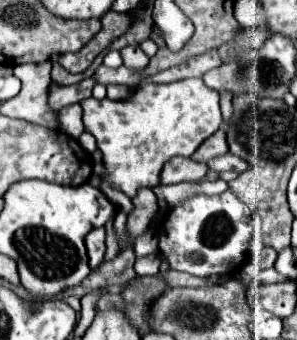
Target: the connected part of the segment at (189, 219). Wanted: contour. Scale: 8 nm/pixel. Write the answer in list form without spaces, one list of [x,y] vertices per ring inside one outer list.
[[[230,190],[208,196],[196,194],[174,206],[158,236],[160,252],[166,254],[172,270],[188,272],[192,276],[234,274],[248,256],[252,238],[252,212]]]

